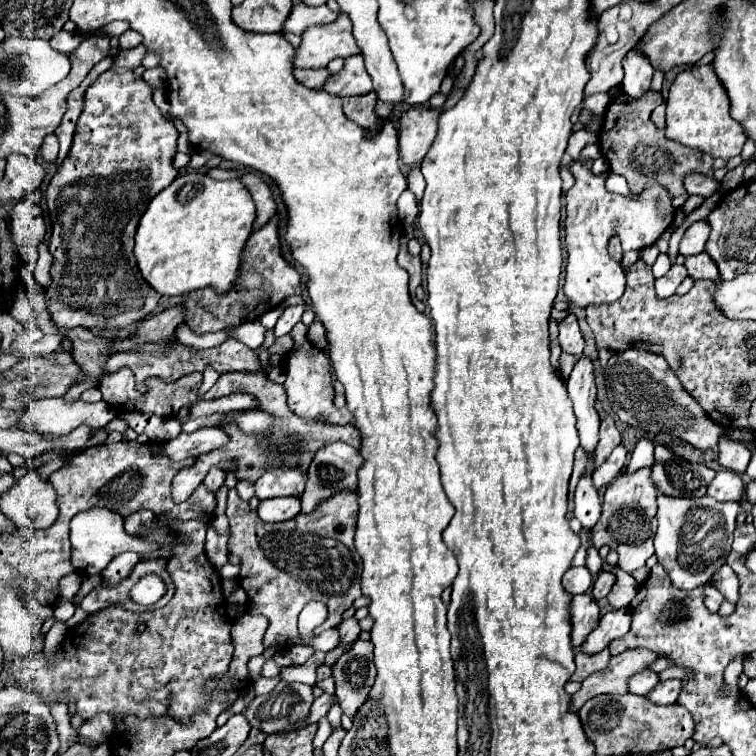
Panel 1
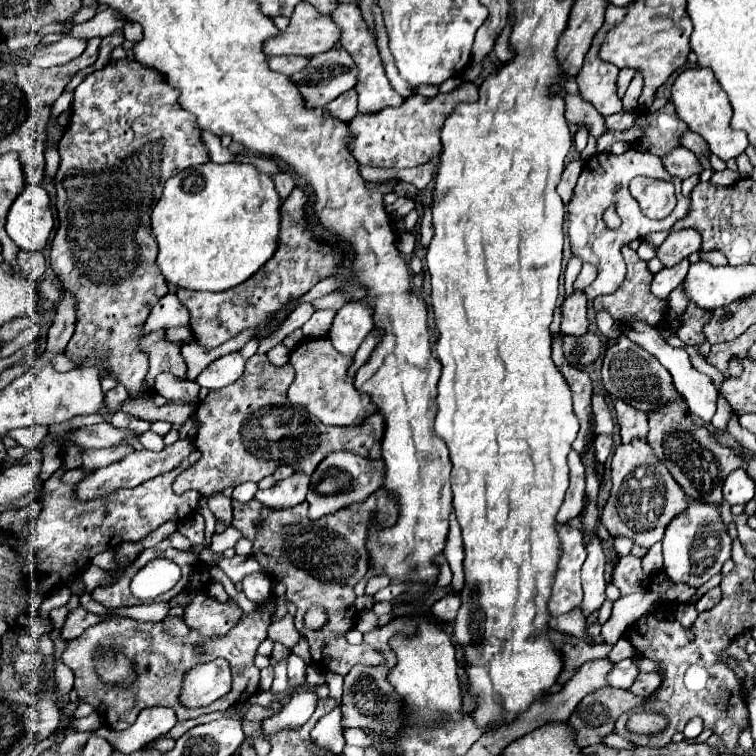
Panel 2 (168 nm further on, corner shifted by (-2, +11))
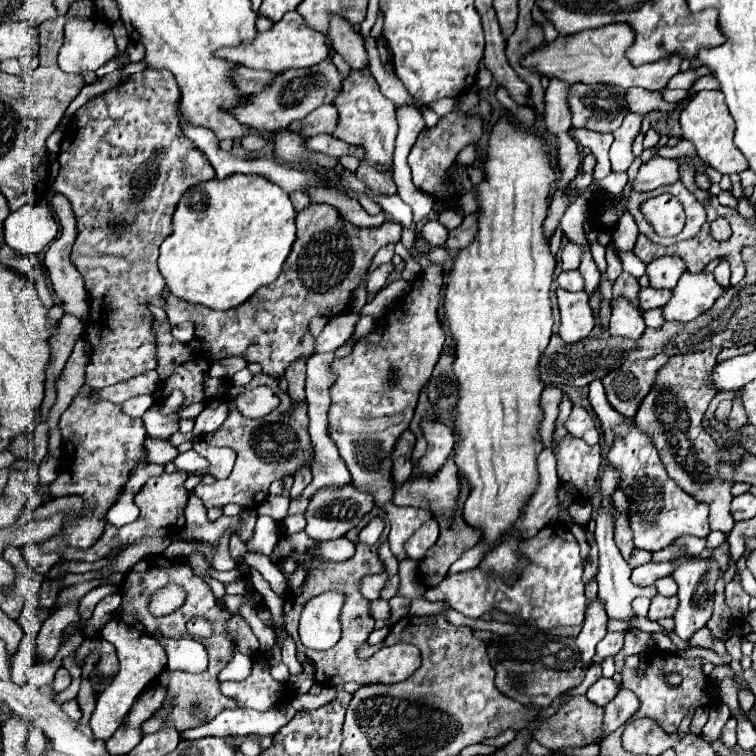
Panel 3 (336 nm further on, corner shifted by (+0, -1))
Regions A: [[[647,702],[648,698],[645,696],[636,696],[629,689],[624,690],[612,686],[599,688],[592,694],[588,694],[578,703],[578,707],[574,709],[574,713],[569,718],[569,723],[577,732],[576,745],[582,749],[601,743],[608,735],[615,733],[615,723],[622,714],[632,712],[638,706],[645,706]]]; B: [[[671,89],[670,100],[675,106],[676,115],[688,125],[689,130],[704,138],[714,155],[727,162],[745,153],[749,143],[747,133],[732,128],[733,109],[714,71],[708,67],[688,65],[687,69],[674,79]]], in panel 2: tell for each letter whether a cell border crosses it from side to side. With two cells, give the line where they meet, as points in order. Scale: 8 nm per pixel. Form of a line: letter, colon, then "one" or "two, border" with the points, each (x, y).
A: one
B: one

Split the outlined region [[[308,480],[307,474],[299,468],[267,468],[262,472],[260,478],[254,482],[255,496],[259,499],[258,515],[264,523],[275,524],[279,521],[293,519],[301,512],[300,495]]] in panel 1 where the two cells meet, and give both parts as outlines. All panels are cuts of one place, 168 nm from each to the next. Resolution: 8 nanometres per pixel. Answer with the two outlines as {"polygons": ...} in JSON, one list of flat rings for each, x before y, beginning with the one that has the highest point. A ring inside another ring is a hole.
{"polygons":[[[267,468,254,482,255,496,259,501,276,497,300,498,308,480,299,468]],[[276,497,260,501,257,509,259,519,264,523,275,524,279,521,293,519,301,512,301,502,299,498]]]}

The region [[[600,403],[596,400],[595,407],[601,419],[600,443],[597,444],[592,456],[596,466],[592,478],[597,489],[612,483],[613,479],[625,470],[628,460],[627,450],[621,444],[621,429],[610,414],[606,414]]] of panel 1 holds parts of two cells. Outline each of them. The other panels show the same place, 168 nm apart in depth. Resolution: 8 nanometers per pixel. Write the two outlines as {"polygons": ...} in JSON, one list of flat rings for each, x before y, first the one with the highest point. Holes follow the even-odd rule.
{"polygons":[[[596,400,595,407,598,409,601,419,600,443,597,444,592,456,596,467,600,466,612,454,613,449,621,445,623,441,620,427,615,424,615,420,612,419,610,414,606,414,606,411,602,408,603,405,600,405,600,403,600,401]],[[622,444,616,446,612,454,593,471,592,478,596,488,600,489,612,483,613,479,615,479,622,470,625,470,627,460,628,454,625,447,623,447]]]}

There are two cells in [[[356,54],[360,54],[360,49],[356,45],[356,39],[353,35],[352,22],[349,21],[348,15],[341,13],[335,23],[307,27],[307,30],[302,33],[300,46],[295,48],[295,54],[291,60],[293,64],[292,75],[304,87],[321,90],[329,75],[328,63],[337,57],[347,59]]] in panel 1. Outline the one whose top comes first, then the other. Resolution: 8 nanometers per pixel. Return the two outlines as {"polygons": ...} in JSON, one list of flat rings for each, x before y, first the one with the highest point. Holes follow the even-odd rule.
{"polygons":[[[339,14,335,23,307,27,302,33,300,46,295,48,293,68,328,68,332,59,347,59,360,54,348,15]],[[293,68,292,75,297,82,313,90,321,90,329,75,328,68]]]}

